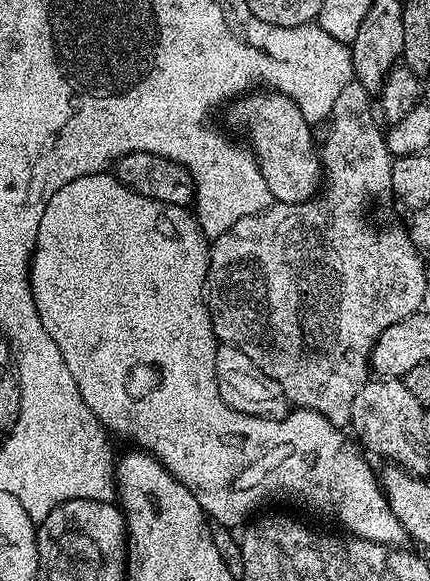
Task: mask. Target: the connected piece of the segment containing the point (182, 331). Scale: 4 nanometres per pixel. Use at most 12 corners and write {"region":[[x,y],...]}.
{"region":[[109,171],[35,307],[83,403],[214,522],[282,493],[404,546],[366,454],[221,397],[210,242]]}

